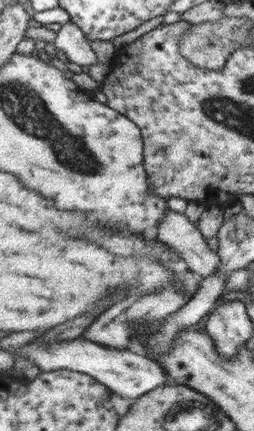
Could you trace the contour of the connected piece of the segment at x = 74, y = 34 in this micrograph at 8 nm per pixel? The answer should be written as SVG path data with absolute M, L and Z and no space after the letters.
M71 20L60 27L53 43L58 55L63 57L73 69L99 63L97 55L91 49L91 40Z

